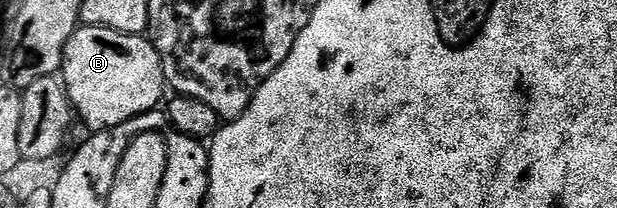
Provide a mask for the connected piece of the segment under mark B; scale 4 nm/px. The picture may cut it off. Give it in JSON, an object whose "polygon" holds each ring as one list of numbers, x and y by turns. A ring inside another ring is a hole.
{"polygon":[[80,25,73,32,63,53,61,81,71,101,74,113,88,126,88,131,108,130,156,109,164,101,165,79,155,45,138,34,122,34,100,26]]}

